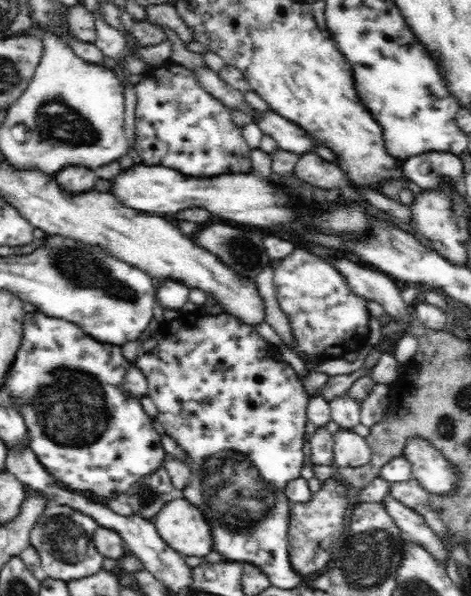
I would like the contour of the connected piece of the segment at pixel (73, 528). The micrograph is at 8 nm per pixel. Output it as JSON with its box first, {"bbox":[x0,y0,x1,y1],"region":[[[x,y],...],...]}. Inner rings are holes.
{"bbox":[30,502,103,563],"region":[[[50,502],[38,520],[39,524],[36,524],[30,531],[30,545],[31,540],[39,540],[41,552],[49,552],[51,558],[61,560],[61,562],[77,563],[87,558],[103,557],[92,542],[95,530],[100,527],[90,516],[69,506],[55,505]],[[89,543],[91,545],[88,546]]]}

